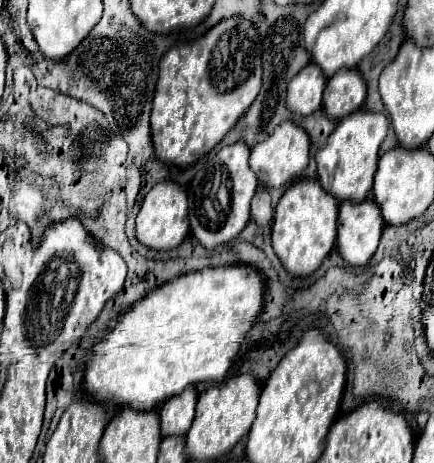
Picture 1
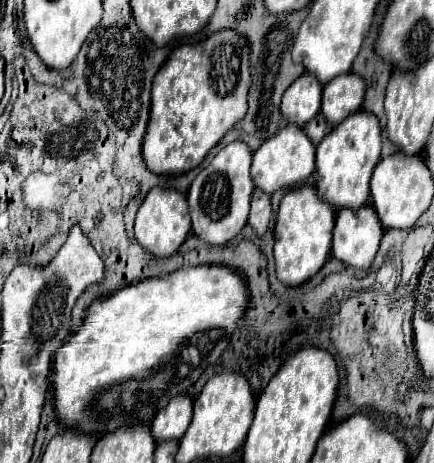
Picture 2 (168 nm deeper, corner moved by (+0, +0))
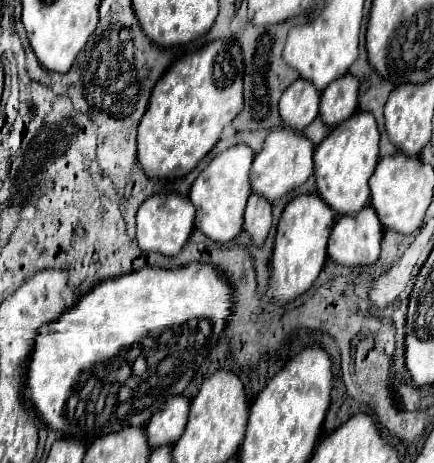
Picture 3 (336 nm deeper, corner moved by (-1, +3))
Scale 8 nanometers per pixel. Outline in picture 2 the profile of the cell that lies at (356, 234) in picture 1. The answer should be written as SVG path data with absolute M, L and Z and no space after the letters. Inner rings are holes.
M363 206L361 210L349 210L349 208L341 208L337 212L335 218L335 228L333 228L333 246L331 246L331 254L355 268L369 268L373 264L373 258L379 250L379 242L383 236L383 226L375 214L375 210L371 206Z

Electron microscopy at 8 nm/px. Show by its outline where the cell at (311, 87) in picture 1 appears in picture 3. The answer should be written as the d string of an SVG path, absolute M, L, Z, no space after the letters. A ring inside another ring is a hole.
M298 79L284 91L280 99L280 117L294 131L304 131L304 127L318 117L318 105L320 91L316 91L310 81Z

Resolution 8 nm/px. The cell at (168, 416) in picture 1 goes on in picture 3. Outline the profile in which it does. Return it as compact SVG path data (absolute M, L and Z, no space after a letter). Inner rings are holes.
M182 395L168 399L156 415L146 425L146 435L150 447L160 447L160 445L174 445L176 439L180 439L186 421L188 421L188 409L190 401Z

